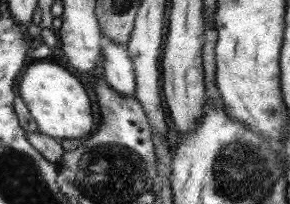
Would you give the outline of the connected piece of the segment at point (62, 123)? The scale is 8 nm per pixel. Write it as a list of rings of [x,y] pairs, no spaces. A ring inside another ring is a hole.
[[[47,59],[33,60],[19,83],[19,95],[27,104],[31,117],[37,122],[38,131],[55,139],[88,137],[96,129],[89,94],[89,87],[84,86],[65,66],[48,62]]]

